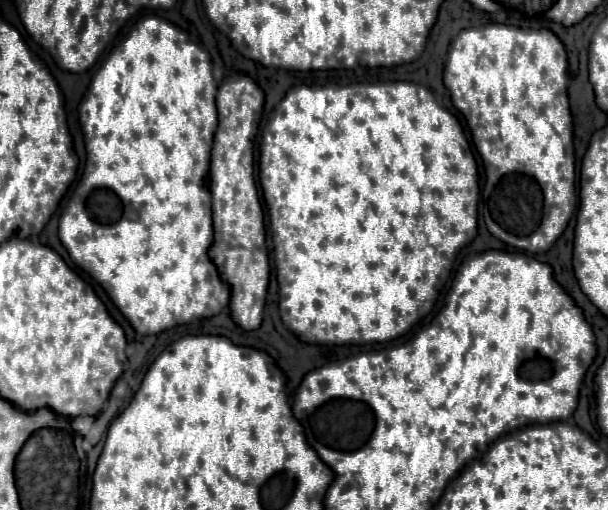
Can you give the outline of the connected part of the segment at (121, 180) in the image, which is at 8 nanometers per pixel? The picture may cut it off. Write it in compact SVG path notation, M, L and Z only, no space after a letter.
M147 17L131 31L131 37L117 45L109 59L103 63L91 82L89 91L80 105L79 114L84 135L87 135L89 157L85 173L65 207L59 219L59 239L67 247L75 265L87 271L97 283L103 285L113 303L121 309L121 313L129 319L133 329L143 335L161 333L175 325L189 323L193 319L213 317L221 313L229 305L229 285L221 281L215 263L209 259L209 247L213 243L213 225L211 225L211 191L209 191L210 152L217 129L217 107L215 96L217 85L211 73L209 53L203 51L197 43L189 41L185 31L161 21L157 17Z

